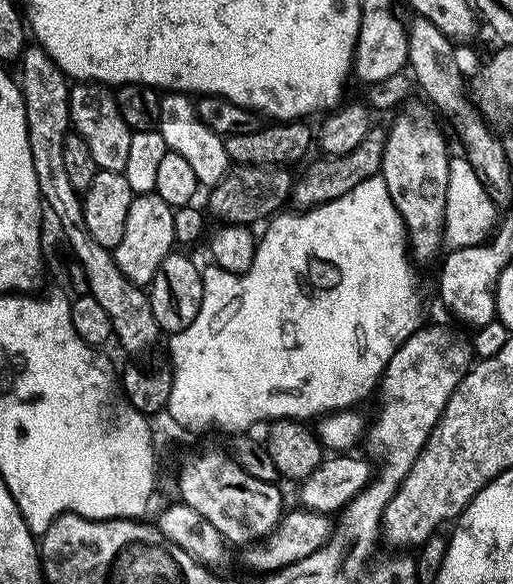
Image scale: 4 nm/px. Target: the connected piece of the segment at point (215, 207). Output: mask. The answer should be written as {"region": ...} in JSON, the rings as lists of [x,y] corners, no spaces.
{"region":[[[250,164],[230,167],[222,180],[208,193],[208,211],[213,211],[225,224],[253,226],[256,220],[268,221],[284,209],[281,208],[284,204],[290,203],[295,176],[289,172],[292,171],[288,167],[264,168]]]}

